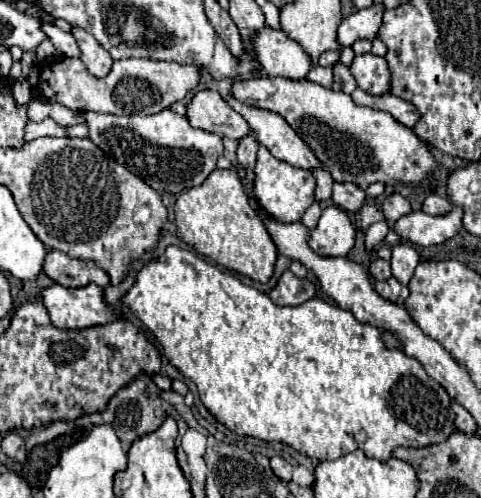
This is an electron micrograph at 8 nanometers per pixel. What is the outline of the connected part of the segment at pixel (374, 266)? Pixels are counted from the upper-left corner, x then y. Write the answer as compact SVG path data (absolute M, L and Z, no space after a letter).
M382 258L374 260L374 262L370 264L370 274L372 274L374 280L386 280L386 278L390 278L390 276L392 276L392 272L390 272L390 262L386 262L386 260L382 260Z

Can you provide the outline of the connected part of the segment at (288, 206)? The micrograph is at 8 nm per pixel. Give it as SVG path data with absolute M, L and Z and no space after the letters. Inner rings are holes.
M264 146L258 148L258 160L254 166L252 196L258 202L260 210L266 212L268 218L282 222L282 224L298 222L302 218L302 214L306 212L306 208L314 202L314 188L316 188L316 180L308 170L290 166L288 162L274 158L270 154L270 150Z

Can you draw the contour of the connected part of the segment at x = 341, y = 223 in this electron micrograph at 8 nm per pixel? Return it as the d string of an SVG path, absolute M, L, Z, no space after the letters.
M326 206L318 220L318 226L310 230L308 246L320 256L344 258L354 246L356 230L344 210L338 206Z

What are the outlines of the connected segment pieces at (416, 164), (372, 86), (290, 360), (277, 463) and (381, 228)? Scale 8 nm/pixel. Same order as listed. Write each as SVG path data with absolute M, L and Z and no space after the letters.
M250 78L236 80L232 96L244 104L278 112L292 130L310 146L316 158L332 174L334 182L352 182L366 190L374 182L420 184L436 170L436 158L412 128L396 122L388 112L356 106L344 92L334 92L310 80Z
M374 54L356 56L350 66L350 72L354 74L358 86L364 92L368 92L372 96L382 96L382 94L390 92L392 76L390 76L386 58L374 56Z
M168 246L168 250L152 260L150 264L144 264L142 270L138 272L136 284L128 290L128 294L122 298L122 302L144 322L144 326L156 336L156 340L162 344L168 360L186 376L192 378L192 382L198 386L198 394L202 404L208 408L208 412L222 422L228 430L240 434L240 436L252 436L258 440L268 440L268 442L284 442L292 446L296 452L314 458L318 462L322 460L334 460L340 458L346 452L352 452L357 448L362 448L368 458L376 458L380 462L386 462L392 456L392 450L402 446L402 448L424 448L430 444L440 444L444 442L450 434L456 432L454 424L454 410L452 410L452 398L446 392L444 386L440 386L436 380L432 380L424 366L416 360L404 354L402 348L388 348L382 340L380 328L372 324L362 324L356 320L356 316L350 310L344 310L336 304L324 302L322 298L310 298L308 302L300 306L276 306L268 294L242 284L236 276L224 274L220 268L208 264L202 260L198 254L190 250L182 250L176 246Z
M274 456L274 458L270 458L270 466L272 466L274 474L276 474L280 480L290 482L290 476L292 476L292 464L288 464L284 458Z
M386 222L372 224L372 226L368 228L368 232L366 232L366 242L364 242L366 252L370 254L370 252L386 238L386 234L388 234L388 224L386 224Z

